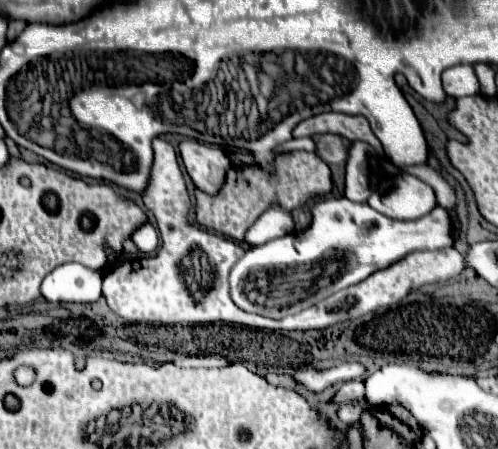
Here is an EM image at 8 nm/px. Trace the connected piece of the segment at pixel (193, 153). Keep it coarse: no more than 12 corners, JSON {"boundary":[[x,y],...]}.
{"boundary":[[180,141],[194,185],[216,193],[230,159],[222,149]]}

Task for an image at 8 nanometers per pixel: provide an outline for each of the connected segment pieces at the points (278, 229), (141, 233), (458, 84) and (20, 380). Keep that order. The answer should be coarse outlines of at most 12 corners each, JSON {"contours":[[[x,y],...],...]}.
{"contours":[[[270,207],[244,241],[262,245],[294,231],[292,215]],[[146,223],[132,235],[142,253],[158,247],[158,233]],[[472,65],[448,67],[442,87],[454,99],[476,95]],[[18,367],[14,379],[18,385],[30,385],[34,381],[32,367]]]}

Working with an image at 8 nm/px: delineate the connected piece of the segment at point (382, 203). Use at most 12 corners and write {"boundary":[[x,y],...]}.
{"boundary":[[414,175],[374,191],[368,203],[398,221],[436,207],[434,189]]}

